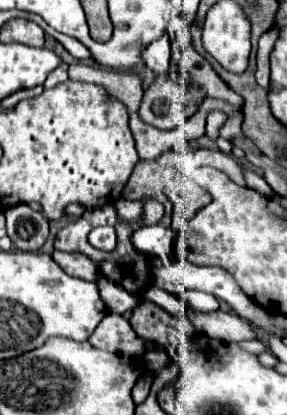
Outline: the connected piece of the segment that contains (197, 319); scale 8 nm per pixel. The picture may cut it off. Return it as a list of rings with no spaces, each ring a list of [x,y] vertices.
[[[186,307],[186,317],[196,327],[196,331],[208,335],[210,339],[218,339],[224,343],[240,343],[256,339],[254,329],[236,313],[228,311],[198,313],[192,307]]]

